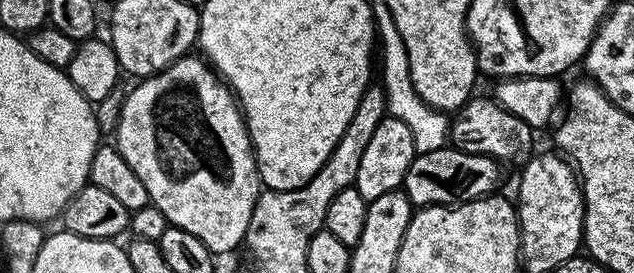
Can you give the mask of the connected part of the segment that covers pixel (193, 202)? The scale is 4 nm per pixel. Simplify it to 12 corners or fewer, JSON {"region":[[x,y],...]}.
{"region":[[198,54],[139,79],[116,146],[167,225],[245,241],[246,119]]}

